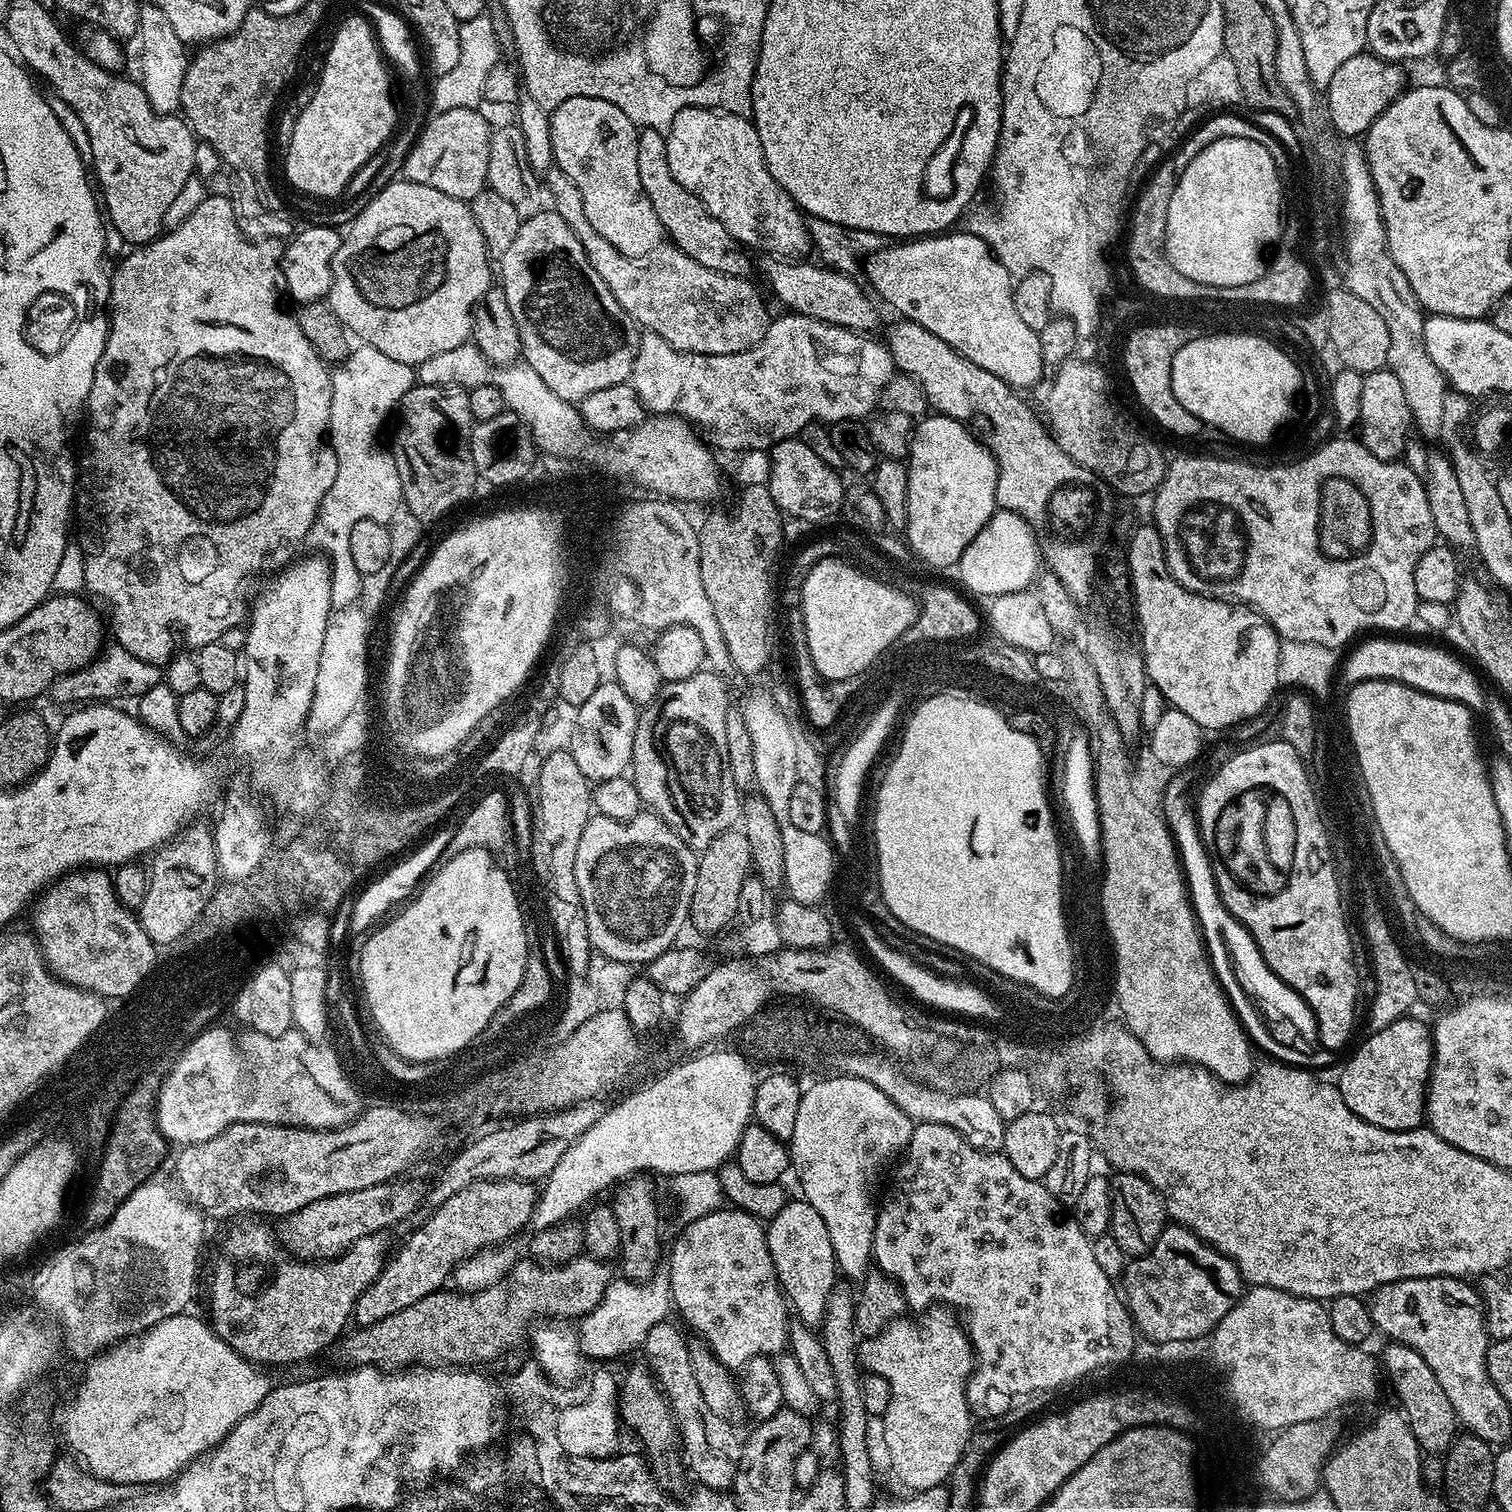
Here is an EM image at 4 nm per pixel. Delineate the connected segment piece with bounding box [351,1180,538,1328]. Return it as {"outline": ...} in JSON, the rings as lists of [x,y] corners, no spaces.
{"outline":[[[479,1180],[466,1186],[466,1190],[458,1190],[454,1198],[446,1198],[446,1202],[438,1205],[423,1226],[403,1237],[404,1245],[400,1249],[397,1247],[389,1255],[377,1280],[357,1298],[351,1310],[355,1323],[365,1328],[374,1322],[382,1322],[382,1318],[390,1314],[398,1314],[398,1310],[406,1310],[406,1306],[414,1306],[414,1302],[426,1298],[432,1292],[441,1291],[445,1287],[443,1284],[449,1283],[453,1269],[459,1267],[464,1260],[479,1254],[485,1248],[507,1245],[511,1236],[518,1235],[532,1223],[538,1199],[537,1189],[532,1188],[535,1187],[526,1180]]]}

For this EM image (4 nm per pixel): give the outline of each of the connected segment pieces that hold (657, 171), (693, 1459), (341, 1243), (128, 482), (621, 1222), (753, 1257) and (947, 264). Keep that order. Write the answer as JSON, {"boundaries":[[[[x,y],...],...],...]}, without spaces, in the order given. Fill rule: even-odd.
{"boundaries":[[[[640,128],[639,134],[638,178],[642,178],[642,190],[646,190],[650,206],[654,206],[654,214],[658,214],[658,222],[662,222],[667,239],[694,258],[694,262],[710,266],[710,270],[718,270],[726,276],[747,277],[749,253],[732,237],[730,230],[709,214],[702,202],[674,178],[674,174],[670,174],[670,162],[666,158],[667,135],[653,128]]],[[[663,1322],[650,1330],[642,1345],[642,1353],[648,1361],[646,1367],[652,1373],[664,1399],[668,1401],[668,1409],[672,1411],[672,1419],[678,1429],[678,1444],[682,1449],[686,1468],[696,1475],[696,1480],[708,1490],[731,1489],[732,1479],[736,1476],[736,1467],[740,1461],[741,1441],[736,1441],[727,1419],[710,1410],[702,1399],[702,1390],[698,1390],[698,1381],[694,1378],[694,1366],[690,1362],[689,1343],[671,1322]]],[[[389,1182],[370,1186],[366,1190],[354,1190],[346,1194],[334,1194],[310,1206],[302,1206],[290,1214],[278,1229],[278,1240],[289,1257],[299,1261],[317,1262],[340,1256],[360,1238],[375,1232],[395,1229],[401,1222],[422,1206],[422,1192],[404,1182]]],[[[208,194],[205,195],[202,206],[198,206],[198,210],[194,210],[194,214],[190,214],[190,218],[186,218],[186,222],[182,222],[182,226],[165,231],[150,244],[133,247],[117,263],[121,264],[116,269],[111,269],[107,309],[110,313],[110,327],[108,337],[106,338],[106,346],[102,350],[102,358],[98,358],[98,366],[94,370],[94,382],[90,386],[90,394],[88,395],[88,403],[86,405],[86,424],[88,420],[88,429],[84,432],[84,449],[78,452],[78,487],[74,493],[74,520],[75,523],[80,523],[78,543],[85,556],[85,589],[88,592],[92,591],[96,596],[101,596],[108,603],[109,613],[107,612],[107,615],[110,617],[111,631],[112,628],[116,631],[116,636],[114,636],[115,643],[121,644],[126,651],[129,651],[135,658],[140,658],[144,662],[159,666],[167,665],[174,655],[172,647],[176,644],[175,628],[180,631],[181,638],[192,647],[189,649],[197,650],[208,643],[220,641],[222,634],[226,634],[226,630],[229,630],[230,627],[243,625],[250,611],[248,583],[260,571],[268,572],[267,574],[275,573],[293,559],[292,551],[295,550],[296,544],[302,543],[306,538],[309,539],[312,526],[316,522],[316,514],[320,510],[320,503],[324,501],[324,495],[328,493],[330,486],[334,486],[334,478],[338,474],[338,462],[336,461],[336,455],[331,443],[326,439],[328,435],[328,419],[332,413],[332,407],[330,406],[330,398],[332,397],[330,368],[325,361],[320,359],[320,356],[314,350],[314,346],[310,346],[310,338],[306,338],[306,334],[302,334],[299,322],[291,315],[287,316],[280,309],[280,292],[282,296],[282,285],[284,282],[284,273],[280,271],[280,260],[283,256],[284,244],[279,239],[250,240],[245,236],[234,218],[232,201],[227,195],[212,196],[212,194]]],[[[644,1174],[631,1175],[615,1189],[616,1197],[610,1200],[610,1207],[614,1210],[614,1218],[618,1218],[618,1238],[620,1239],[620,1251],[618,1261],[623,1279],[629,1281],[645,1282],[657,1275],[656,1267],[661,1267],[662,1252],[660,1256],[660,1212],[656,1209],[656,1188],[647,1180]]],[[[721,1206],[683,1225],[679,1231],[680,1237],[673,1242],[672,1253],[666,1256],[666,1285],[671,1292],[675,1315],[680,1315],[701,1336],[697,1337],[723,1368],[744,1370],[757,1358],[775,1358],[783,1353],[790,1340],[790,1308],[776,1280],[765,1225],[739,1208]]],[[[948,230],[943,234],[923,238],[908,238],[895,243],[898,244],[896,246],[889,245],[878,255],[865,260],[862,272],[868,275],[867,287],[877,297],[880,295],[894,311],[900,312],[896,314],[905,320],[913,320],[926,326],[930,334],[942,338],[942,342],[946,342],[955,352],[970,358],[974,366],[990,370],[990,374],[1002,378],[1011,388],[1032,388],[1043,378],[1046,365],[1042,358],[1040,334],[1030,330],[1030,326],[1026,326],[1026,322],[1018,318],[1018,310],[1014,310],[1014,278],[1008,273],[1006,266],[998,262],[985,240],[967,230],[956,231]]]]}

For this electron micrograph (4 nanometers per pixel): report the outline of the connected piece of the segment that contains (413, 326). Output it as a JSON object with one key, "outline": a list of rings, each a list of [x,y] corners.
{"outline":[[[397,178],[373,198],[373,201],[366,206],[366,210],[362,210],[343,233],[338,254],[334,254],[332,259],[332,285],[328,291],[326,303],[345,329],[355,339],[357,336],[357,341],[368,344],[374,350],[382,350],[382,354],[394,358],[394,362],[406,362],[418,366],[426,362],[426,358],[434,358],[434,354],[442,354],[446,350],[454,350],[458,346],[469,343],[472,335],[472,317],[476,306],[483,301],[485,294],[494,284],[494,272],[493,269],[492,272],[488,269],[488,260],[490,261],[490,253],[482,238],[482,230],[478,230],[478,222],[474,218],[471,207],[465,201],[434,190],[431,186]]]}

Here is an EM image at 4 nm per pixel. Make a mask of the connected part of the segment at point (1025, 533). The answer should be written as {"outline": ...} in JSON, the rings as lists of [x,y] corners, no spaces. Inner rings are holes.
{"outline":[[[1001,508],[993,513],[986,526],[971,540],[956,565],[963,584],[961,587],[983,598],[1027,591],[1035,583],[1041,568],[1042,556],[1036,533],[1016,512]]]}

